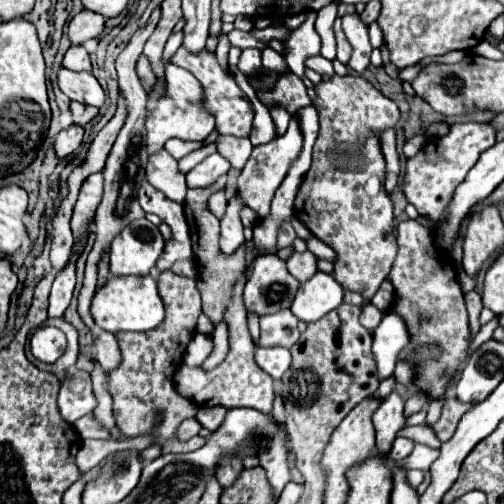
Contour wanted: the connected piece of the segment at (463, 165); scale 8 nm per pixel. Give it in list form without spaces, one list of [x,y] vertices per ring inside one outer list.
[[[455,123],[449,133],[441,139],[427,139],[425,147],[407,161],[403,193],[411,205],[419,211],[419,215],[439,221],[453,199],[453,191],[459,183],[465,181],[469,169],[477,163],[479,155],[495,143],[495,129],[487,123]]]

